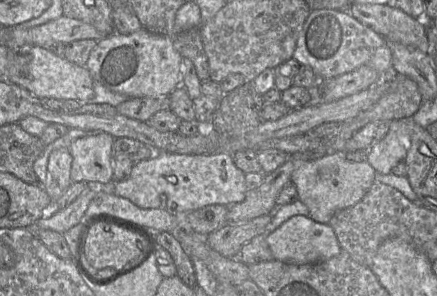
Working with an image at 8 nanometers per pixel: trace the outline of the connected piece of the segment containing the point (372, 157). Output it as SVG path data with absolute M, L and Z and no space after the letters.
M403 118L392 120L386 136L375 141L367 150L367 162L380 174L390 174L392 168L399 162L404 161L411 147L412 119Z

